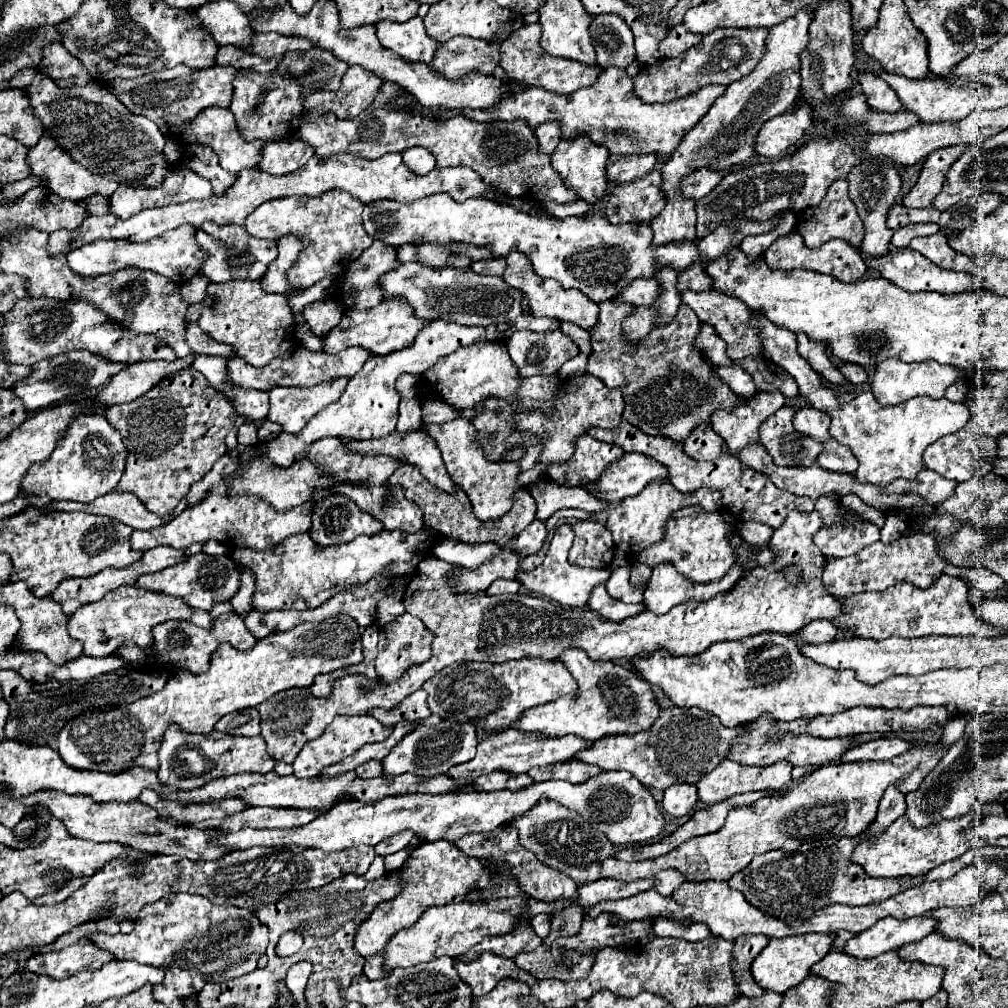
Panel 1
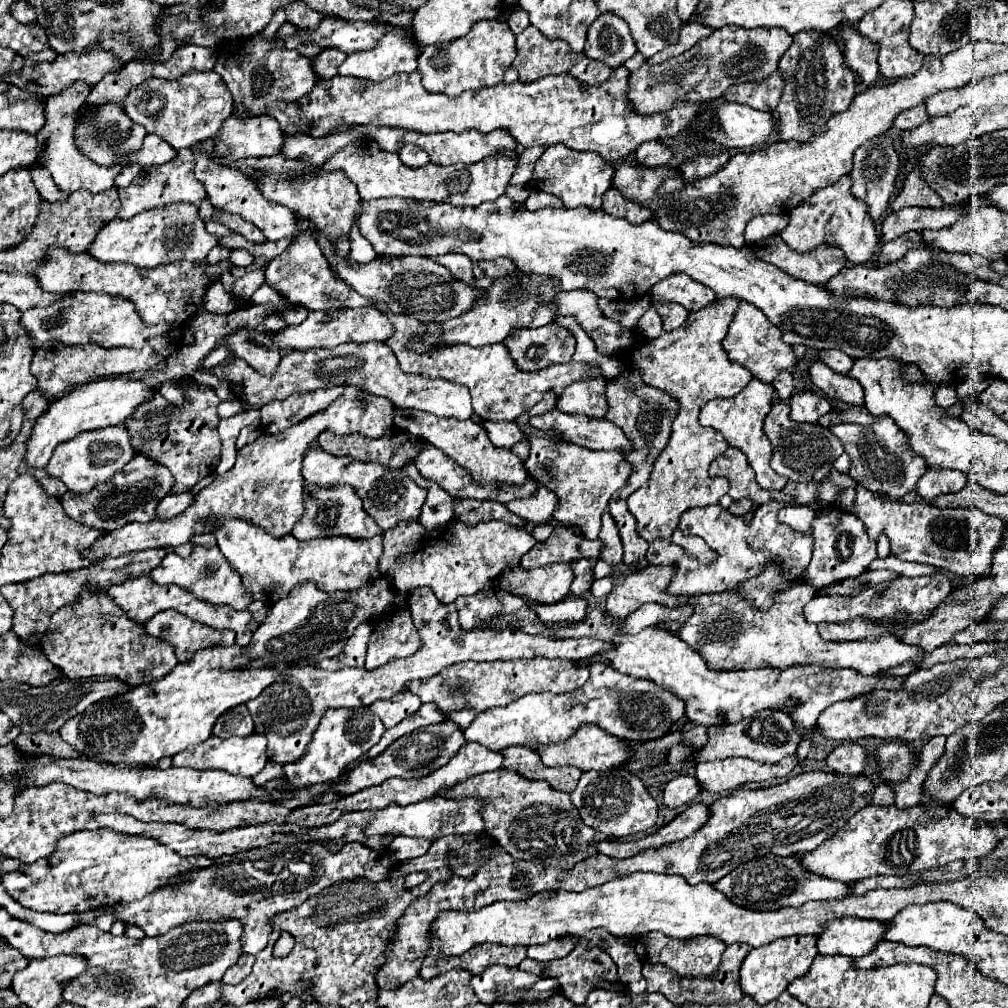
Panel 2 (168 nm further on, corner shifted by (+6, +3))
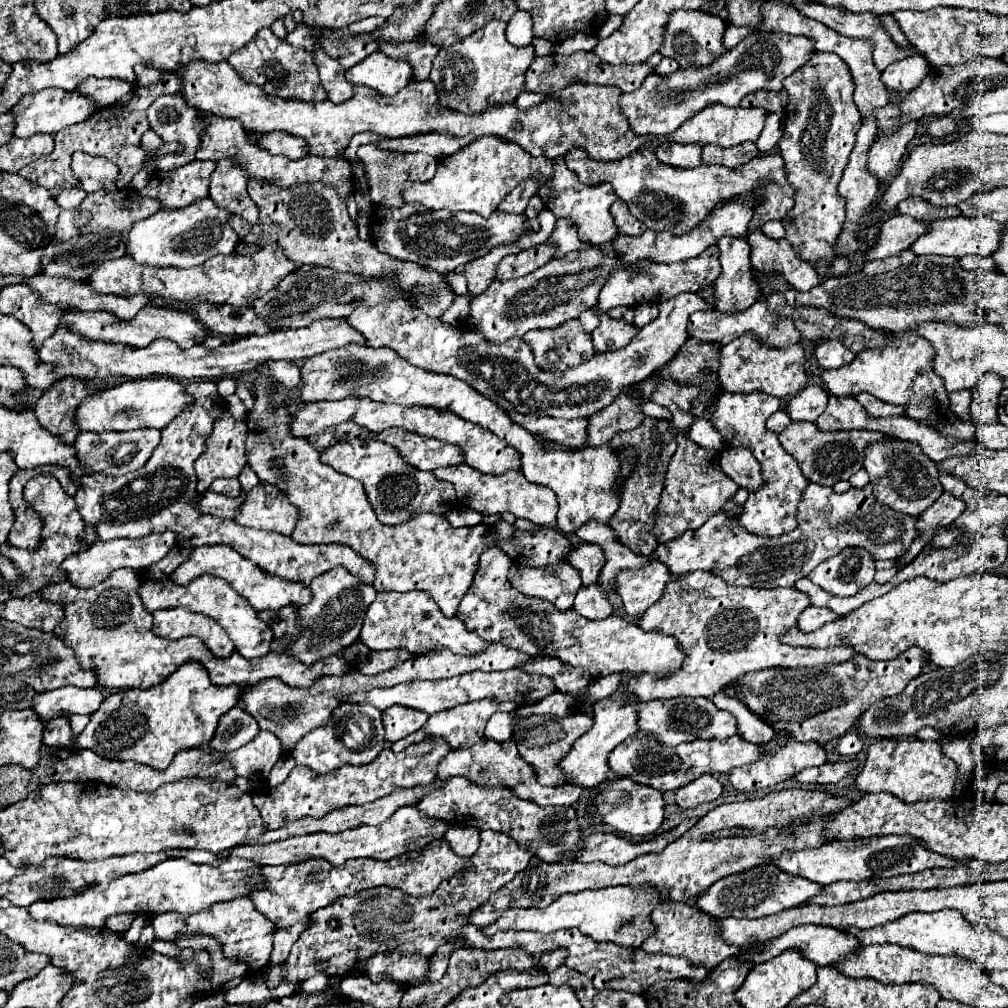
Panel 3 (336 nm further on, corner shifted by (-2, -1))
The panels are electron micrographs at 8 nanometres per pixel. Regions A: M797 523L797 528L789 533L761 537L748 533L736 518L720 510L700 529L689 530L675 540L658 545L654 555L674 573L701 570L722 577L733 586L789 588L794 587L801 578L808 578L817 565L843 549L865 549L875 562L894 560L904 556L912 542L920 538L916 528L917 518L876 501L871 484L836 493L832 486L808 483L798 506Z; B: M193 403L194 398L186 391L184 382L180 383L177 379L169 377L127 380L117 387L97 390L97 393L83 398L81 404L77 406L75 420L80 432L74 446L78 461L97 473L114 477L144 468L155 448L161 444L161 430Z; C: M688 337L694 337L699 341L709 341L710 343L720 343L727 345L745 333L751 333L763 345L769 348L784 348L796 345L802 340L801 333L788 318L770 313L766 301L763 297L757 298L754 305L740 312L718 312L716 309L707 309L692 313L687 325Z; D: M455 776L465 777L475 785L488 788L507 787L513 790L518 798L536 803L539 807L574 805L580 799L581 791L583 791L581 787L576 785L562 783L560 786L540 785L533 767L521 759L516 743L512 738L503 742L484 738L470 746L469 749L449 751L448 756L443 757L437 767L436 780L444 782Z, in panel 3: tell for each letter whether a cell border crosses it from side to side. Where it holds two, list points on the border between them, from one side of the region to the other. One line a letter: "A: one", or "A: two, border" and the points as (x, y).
A: one
B: two, border (160, 430), (153, 427), (143, 427), (124, 431), (80, 432)
C: one
D: one

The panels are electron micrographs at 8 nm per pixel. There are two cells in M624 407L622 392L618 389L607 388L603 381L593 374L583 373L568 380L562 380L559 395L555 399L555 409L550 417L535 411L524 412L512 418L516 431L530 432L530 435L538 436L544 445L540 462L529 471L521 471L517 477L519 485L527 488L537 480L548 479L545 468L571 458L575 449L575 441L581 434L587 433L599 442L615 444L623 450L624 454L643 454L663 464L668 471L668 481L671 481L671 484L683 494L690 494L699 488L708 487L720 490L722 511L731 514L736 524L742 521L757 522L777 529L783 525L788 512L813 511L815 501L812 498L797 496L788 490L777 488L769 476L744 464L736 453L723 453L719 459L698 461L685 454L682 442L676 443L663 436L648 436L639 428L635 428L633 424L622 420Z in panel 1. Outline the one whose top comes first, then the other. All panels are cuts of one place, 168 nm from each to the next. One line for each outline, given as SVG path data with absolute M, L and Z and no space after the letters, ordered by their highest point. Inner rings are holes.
M583 373L568 380L562 380L559 395L555 399L555 409L550 417L535 411L524 412L512 418L516 431L530 432L530 435L538 436L544 445L540 462L529 471L521 471L517 477L519 485L527 488L537 480L548 479L545 472L547 466L565 462L571 458L575 449L575 441L581 434L585 434L587 429L597 427L612 430L616 428L622 421L624 407L622 392L618 389L607 388L603 381L593 374Z
M622 420L616 428L604 430L602 428L592 427L587 429L587 434L599 442L615 444L623 450L624 454L636 453L643 454L663 464L668 471L668 481L682 492L690 494L696 492L699 488L715 488L721 491L721 501L723 512L728 512L735 518L736 524L743 522L757 522L767 524L773 529L780 528L783 525L787 513L793 510L799 512L811 512L814 509L815 501L805 496L797 496L781 490L771 482L769 476L757 472L753 468L744 464L744 461L738 458L736 453L723 453L719 459L710 461L698 461L687 456L683 450L683 443L676 443L673 440L663 436L648 436L635 428L633 424L628 424Z

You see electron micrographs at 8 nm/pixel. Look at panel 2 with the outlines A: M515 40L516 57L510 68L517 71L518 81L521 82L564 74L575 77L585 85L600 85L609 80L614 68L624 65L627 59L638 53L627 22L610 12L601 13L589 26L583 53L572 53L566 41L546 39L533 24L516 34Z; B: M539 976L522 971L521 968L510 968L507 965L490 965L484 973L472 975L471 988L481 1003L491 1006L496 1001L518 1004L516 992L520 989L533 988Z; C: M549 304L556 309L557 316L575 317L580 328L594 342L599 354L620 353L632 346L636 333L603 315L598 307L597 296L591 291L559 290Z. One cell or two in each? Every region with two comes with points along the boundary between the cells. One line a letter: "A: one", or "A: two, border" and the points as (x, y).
A: two, border (582, 53), (598, 60), (613, 68)
B: one
C: one

